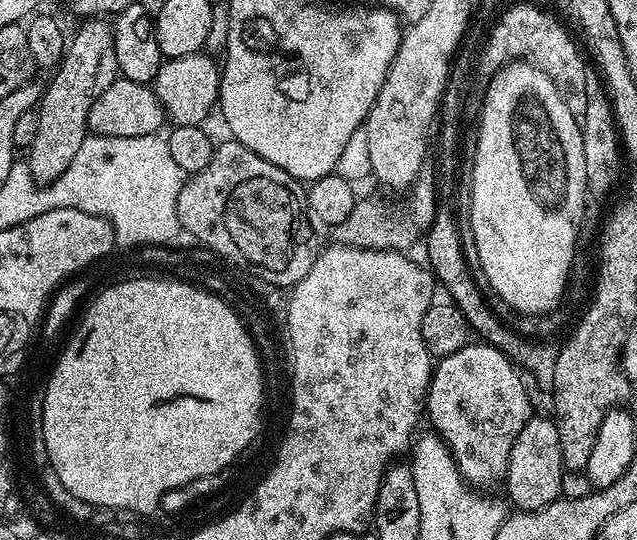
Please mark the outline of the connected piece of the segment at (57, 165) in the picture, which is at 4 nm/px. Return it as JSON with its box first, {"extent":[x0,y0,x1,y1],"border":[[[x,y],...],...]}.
{"extent":[25,17,119,185],"border":[[[87,17],[80,23],[83,24],[76,29],[72,39],[70,36],[63,57],[54,68],[53,74],[55,76],[52,77],[51,84],[45,87],[39,100],[37,133],[33,137],[33,145],[25,156],[29,173],[39,185],[53,182],[57,177],[61,177],[61,173],[65,173],[65,169],[69,169],[77,149],[81,149],[81,145],[87,140],[89,134],[87,118],[89,117],[89,109],[93,109],[93,101],[97,101],[97,97],[101,97],[101,93],[105,93],[105,89],[109,89],[109,85],[113,85],[119,70],[114,26],[103,17]]]}

